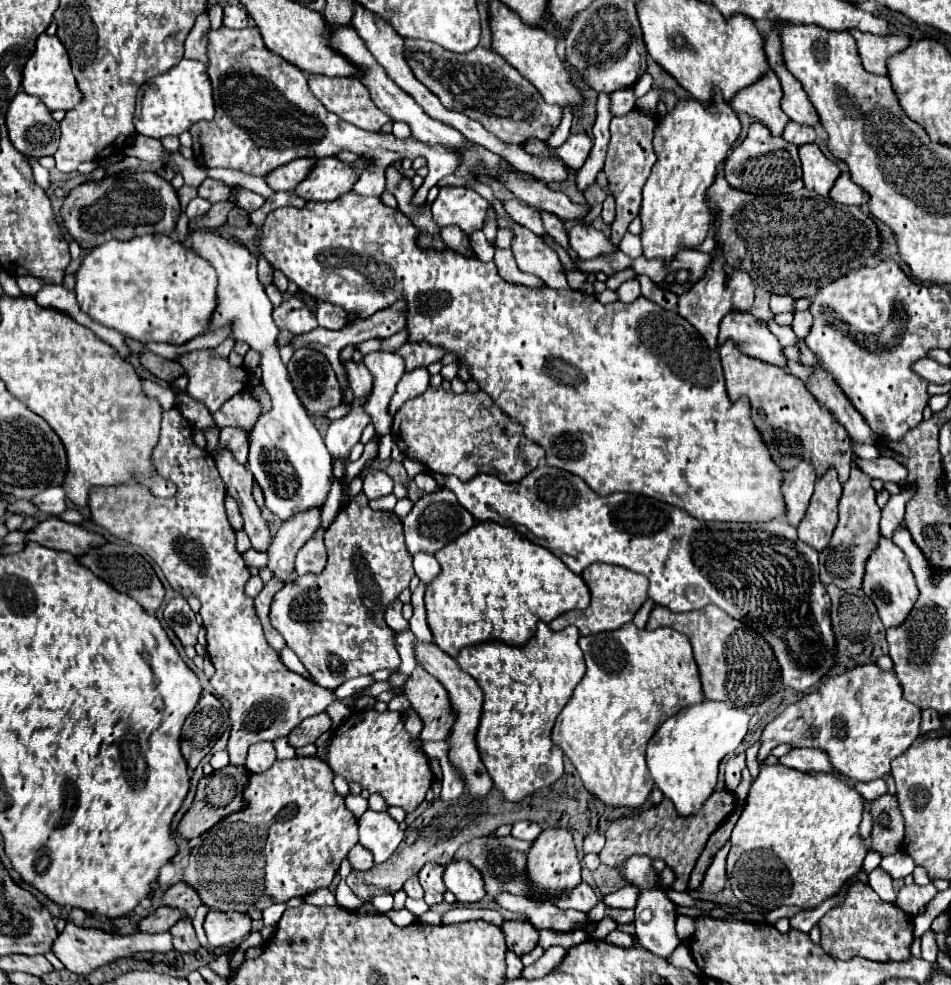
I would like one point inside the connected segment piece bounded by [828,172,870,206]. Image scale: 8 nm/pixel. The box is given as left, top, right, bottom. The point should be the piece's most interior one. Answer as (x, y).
(844, 191)

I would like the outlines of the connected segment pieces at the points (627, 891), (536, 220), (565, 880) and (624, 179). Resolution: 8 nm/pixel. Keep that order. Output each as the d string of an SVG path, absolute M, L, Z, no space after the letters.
M626 886L622 890L616 890L608 896L604 896L604 904L608 908L634 908L636 902L638 902L638 894L640 894L640 888L636 886Z
M510 200L510 202L504 202L504 208L506 212L510 214L510 218L522 226L526 226L528 230L532 230L538 238L544 238L544 226L542 226L542 218L540 218L540 212L528 204L522 204L520 200Z
M564 828L544 830L538 836L538 840L534 840L534 844L528 852L528 874L530 874L530 880L540 894L548 894L548 890L554 896L558 896L562 892L570 892L576 884L582 882L580 870L582 868L580 868L580 860L578 860L570 830L564 830Z
M630 110L626 116L614 118L612 124L610 124L612 140L610 140L604 172L608 176L612 196L616 198L616 220L612 224L612 236L610 236L614 246L618 246L618 242L626 234L628 224L640 212L642 188L644 188L644 182L650 176L650 170L652 170L652 166L656 162L656 154L654 154L654 148L652 148L652 138L654 138L656 124L658 124L656 118L646 116L646 114L638 112L638 110Z

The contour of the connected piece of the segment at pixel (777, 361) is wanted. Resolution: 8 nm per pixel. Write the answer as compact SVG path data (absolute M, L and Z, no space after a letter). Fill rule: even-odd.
M732 312L720 322L718 344L724 344L728 338L734 340L740 352L758 358L762 362L786 368L786 356L782 354L782 346L778 338L768 330L768 326L756 320L752 314Z

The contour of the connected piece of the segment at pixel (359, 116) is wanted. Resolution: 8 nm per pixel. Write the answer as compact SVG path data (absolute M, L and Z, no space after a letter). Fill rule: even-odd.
M308 76L310 90L314 96L342 120L364 128L380 130L390 118L374 106L368 88L358 78L330 78L330 76Z

